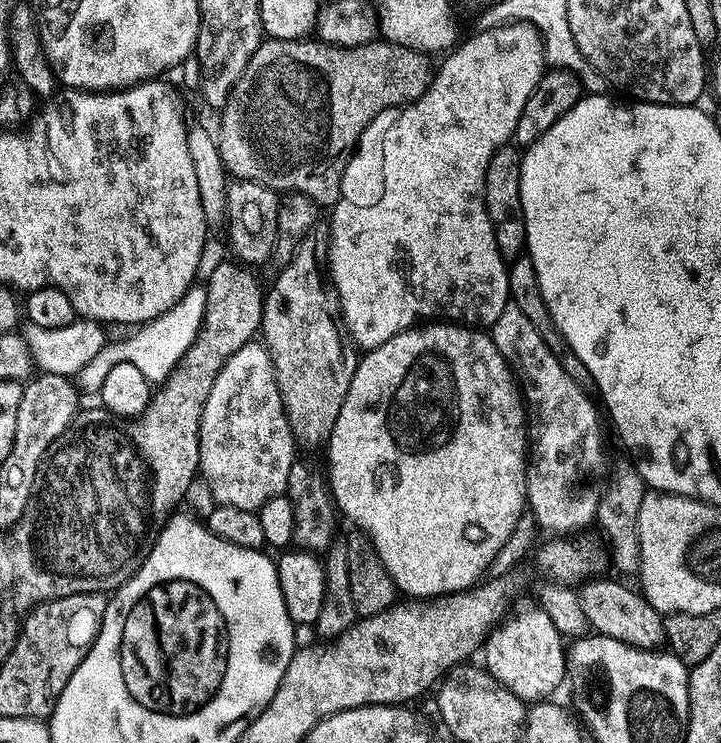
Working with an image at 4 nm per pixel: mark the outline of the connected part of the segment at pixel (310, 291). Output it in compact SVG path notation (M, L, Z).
M317 226L308 231L290 262L277 271L280 273L272 288L270 284L267 289L260 319L262 343L272 356L290 430L300 446L321 445L330 438L358 363L358 349L342 327L342 316L322 263L327 261L329 243L327 227Z

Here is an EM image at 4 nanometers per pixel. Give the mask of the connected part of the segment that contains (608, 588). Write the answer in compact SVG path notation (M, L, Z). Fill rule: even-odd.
M600 578L587 579L576 592L579 608L584 612L589 627L597 635L614 638L635 648L653 651L661 647L665 641L663 615L654 610L639 591L624 586L623 581L596 579Z

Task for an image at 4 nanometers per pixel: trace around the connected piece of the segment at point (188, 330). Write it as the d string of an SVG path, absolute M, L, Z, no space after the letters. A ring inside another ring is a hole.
M193 286L178 303L170 306L170 310L166 310L161 316L149 320L146 324L139 325L135 330L129 331L132 333L125 340L116 340L113 344L112 341L105 343L104 348L98 350L98 354L94 354L94 358L90 358L86 366L82 366L78 377L79 391L99 393L102 382L106 382L106 374L110 374L111 368L118 366L118 362L130 362L130 366L138 366L138 370L142 370L149 385L163 384L168 375L176 369L176 363L184 357L186 350L190 350L194 338L200 332L206 310L207 293L207 287Z

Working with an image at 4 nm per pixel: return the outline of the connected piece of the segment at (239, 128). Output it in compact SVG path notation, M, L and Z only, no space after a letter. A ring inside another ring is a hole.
M265 39L254 50L254 58L246 62L246 70L242 78L234 86L230 98L224 109L222 109L222 120L220 122L220 132L218 131L218 143L220 148L221 160L227 171L233 177L240 180L253 180L259 184L265 184L266 187L275 190L280 194L289 192L300 192L304 196L309 196L318 206L334 206L340 200L340 183L342 174L348 165L348 159L356 151L356 143L360 141L360 136L366 130L366 126L382 110L387 108L398 108L413 104L432 84L434 75L434 64L431 64L429 57L422 52L416 52L412 48L407 48L401 44L389 44L379 42L380 44L368 44L369 42L358 42L352 48L337 46L332 44L308 44L299 40L274 40Z

